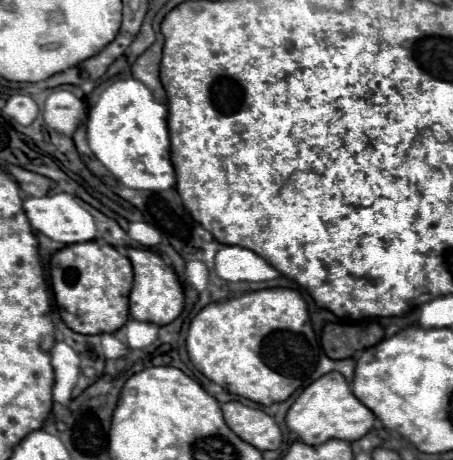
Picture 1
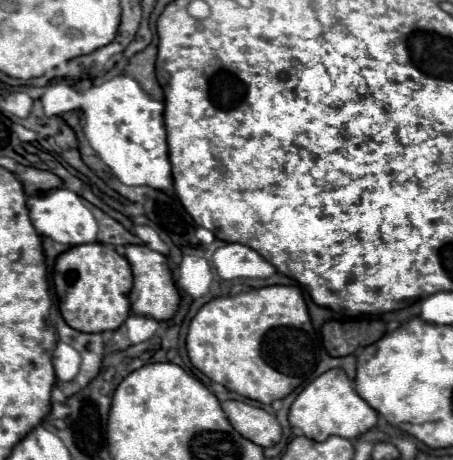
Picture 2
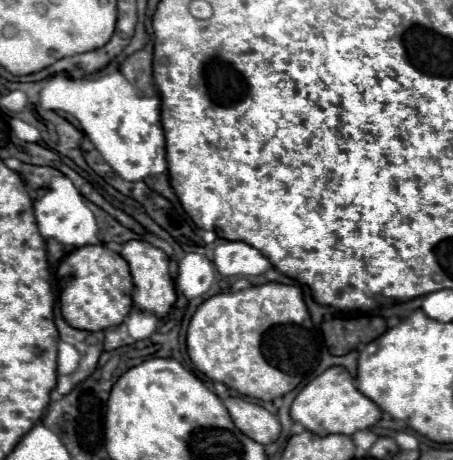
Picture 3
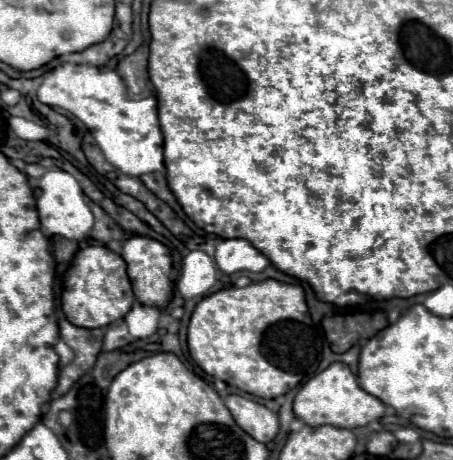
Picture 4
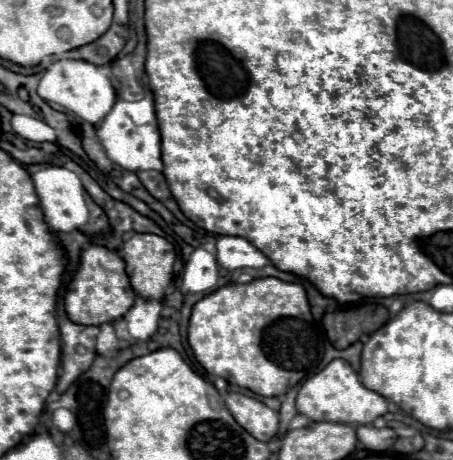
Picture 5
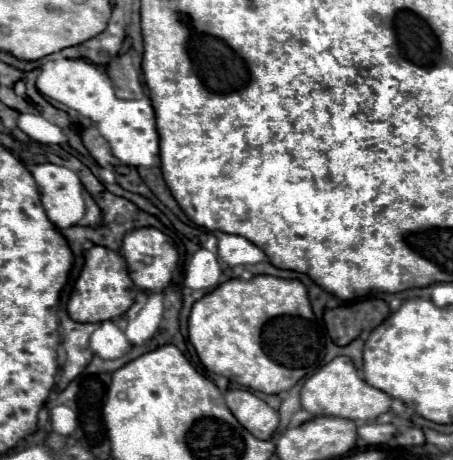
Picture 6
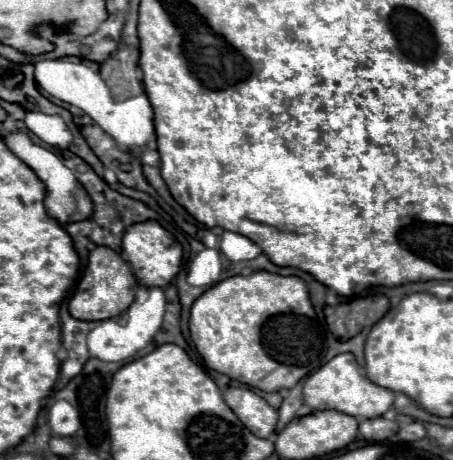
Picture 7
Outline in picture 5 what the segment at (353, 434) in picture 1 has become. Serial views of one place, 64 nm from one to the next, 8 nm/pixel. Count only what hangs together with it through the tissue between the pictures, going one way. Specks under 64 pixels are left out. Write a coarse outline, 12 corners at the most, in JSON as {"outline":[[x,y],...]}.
{"outline":[[336,358],[296,398],[314,422],[372,424],[388,400]]}

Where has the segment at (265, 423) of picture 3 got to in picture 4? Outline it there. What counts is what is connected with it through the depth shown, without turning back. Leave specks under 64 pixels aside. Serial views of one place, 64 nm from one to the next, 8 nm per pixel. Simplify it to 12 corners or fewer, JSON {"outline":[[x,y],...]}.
{"outline":[[240,394],[224,402],[236,424],[262,444],[278,434],[278,414]]}

